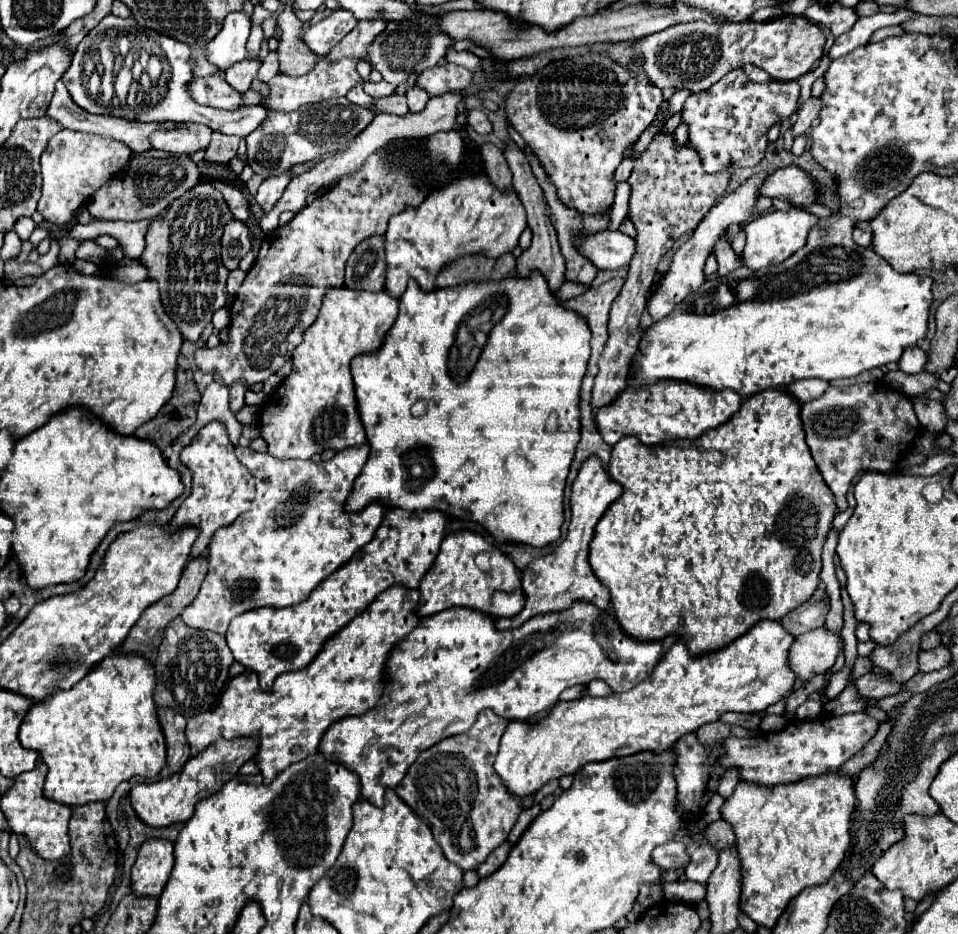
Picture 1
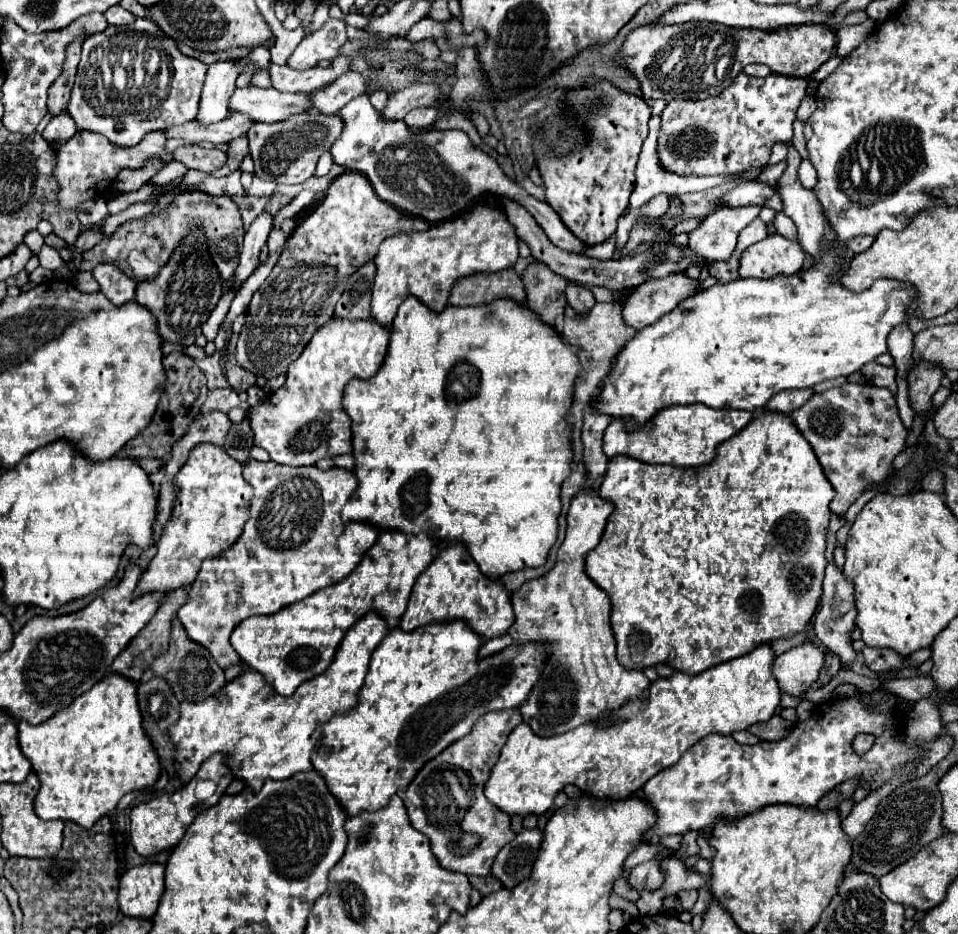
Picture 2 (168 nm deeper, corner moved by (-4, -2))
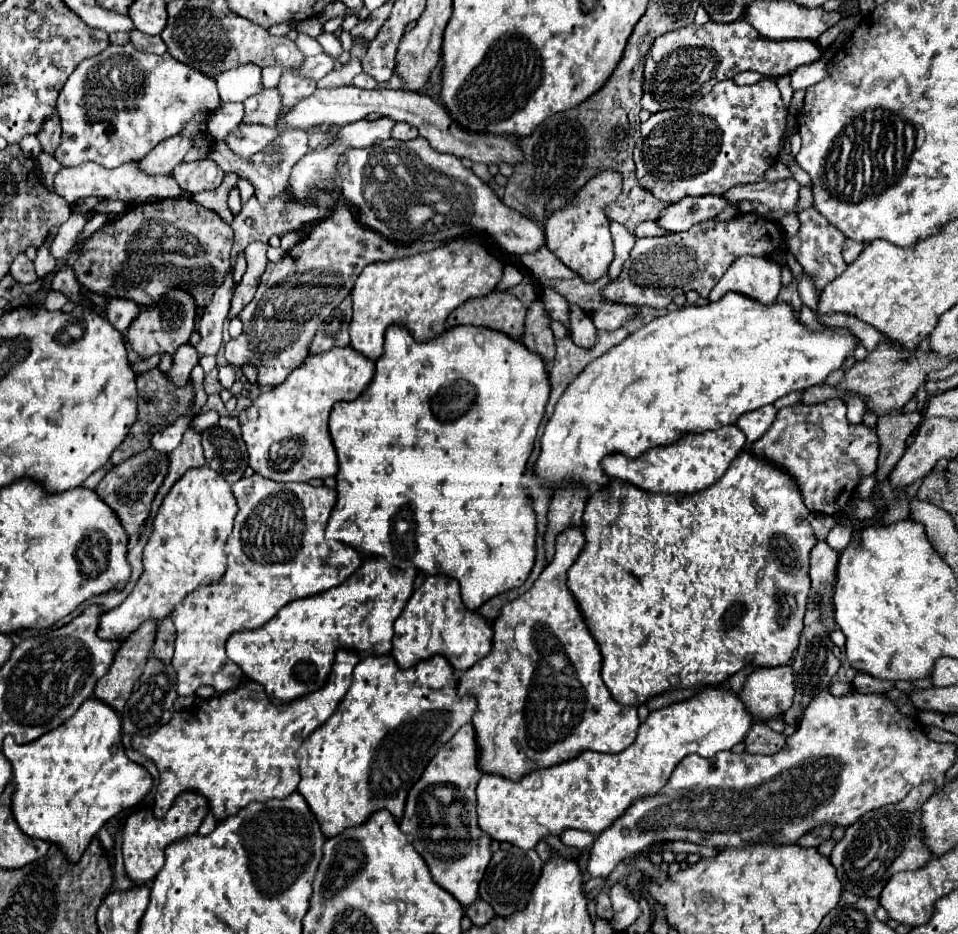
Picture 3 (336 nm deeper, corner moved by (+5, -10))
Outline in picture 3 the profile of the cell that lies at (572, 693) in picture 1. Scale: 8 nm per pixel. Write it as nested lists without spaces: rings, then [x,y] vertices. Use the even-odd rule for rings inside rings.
[[[568,528],[560,540],[556,540],[556,554],[534,586],[520,598],[508,602],[500,616],[494,620],[492,650],[490,654],[462,674],[458,682],[460,696],[474,696],[478,708],[472,716],[478,744],[478,768],[482,774],[496,774],[512,782],[522,780],[526,774],[538,768],[550,768],[576,758],[580,752],[604,752],[618,754],[628,748],[638,734],[636,708],[622,706],[612,700],[608,688],[600,678],[602,656],[588,632],[584,618],[578,610],[566,586],[566,570],[574,564],[584,548],[584,532],[580,528]]]

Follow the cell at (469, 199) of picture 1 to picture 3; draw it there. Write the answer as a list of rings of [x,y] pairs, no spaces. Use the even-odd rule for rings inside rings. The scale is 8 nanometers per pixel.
[[[460,238],[438,250],[404,260],[376,262],[364,268],[352,290],[354,314],[348,326],[350,346],[376,362],[384,350],[384,332],[396,324],[410,330],[418,342],[428,342],[446,330],[446,318],[472,298],[482,298],[494,290],[502,278],[502,262],[496,260],[480,240]]]

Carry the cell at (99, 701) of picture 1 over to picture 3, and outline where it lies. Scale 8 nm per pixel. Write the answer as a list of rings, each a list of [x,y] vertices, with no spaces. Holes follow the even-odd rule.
[[[88,698],[70,720],[48,732],[44,738],[34,740],[32,744],[16,746],[12,736],[4,736],[2,752],[12,764],[12,782],[16,786],[12,794],[12,814],[18,828],[30,838],[60,846],[60,850],[72,864],[80,860],[90,840],[110,818],[126,808],[140,804],[152,788],[152,778],[146,768],[126,758],[120,730],[122,726],[116,712],[112,712],[112,708],[104,708],[104,704],[100,704],[98,700]]]

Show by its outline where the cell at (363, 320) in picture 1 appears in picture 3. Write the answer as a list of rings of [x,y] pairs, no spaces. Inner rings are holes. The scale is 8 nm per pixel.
[[[350,346],[332,348],[332,352],[324,352],[318,356],[308,356],[300,368],[294,368],[288,380],[270,392],[262,392],[252,404],[238,414],[242,440],[250,454],[250,466],[256,474],[274,480],[274,482],[310,482],[312,478],[328,478],[338,472],[338,460],[332,448],[330,432],[328,432],[328,416],[336,402],[356,400],[368,382],[374,376],[374,362],[358,356],[358,352]]]

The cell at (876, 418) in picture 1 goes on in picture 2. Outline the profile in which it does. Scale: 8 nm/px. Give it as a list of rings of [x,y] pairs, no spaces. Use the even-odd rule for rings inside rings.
[[[845,384],[821,394],[813,394],[807,404],[789,414],[799,432],[811,444],[819,464],[837,496],[831,510],[841,516],[861,496],[871,482],[881,482],[891,474],[895,456],[905,448],[907,428],[903,426],[895,396],[887,388],[865,384]]]

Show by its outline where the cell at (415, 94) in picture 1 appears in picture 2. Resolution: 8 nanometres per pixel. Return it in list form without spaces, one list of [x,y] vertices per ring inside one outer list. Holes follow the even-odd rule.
[[[431,106],[431,108],[415,108],[413,112],[409,112],[403,120],[407,126],[415,126],[415,128],[427,128],[435,122],[437,118],[437,108]]]

